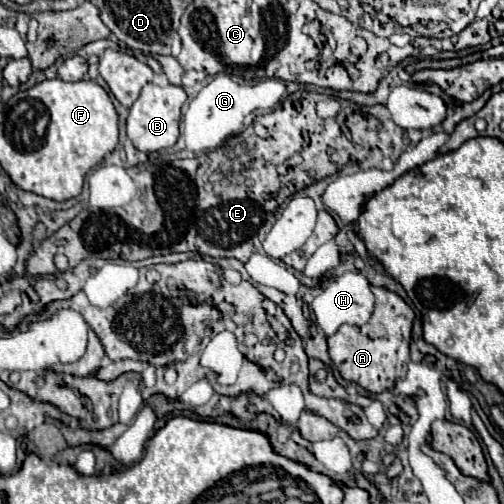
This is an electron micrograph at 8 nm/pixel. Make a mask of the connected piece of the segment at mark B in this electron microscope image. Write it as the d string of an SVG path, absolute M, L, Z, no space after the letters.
M148 83L144 85L138 101L130 107L130 115L128 115L128 137L134 143L134 147L138 151L150 153L150 151L158 151L158 149L166 149L166 147L174 147L178 141L178 121L180 121L180 107L186 101L186 91L182 87L176 85L154 85Z

